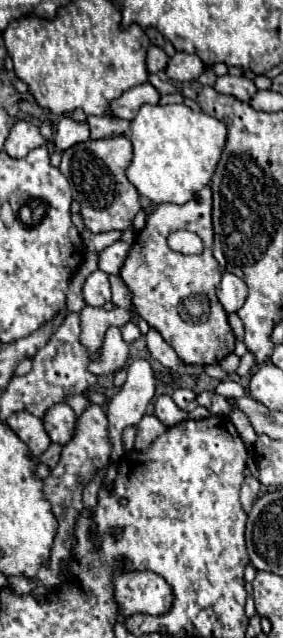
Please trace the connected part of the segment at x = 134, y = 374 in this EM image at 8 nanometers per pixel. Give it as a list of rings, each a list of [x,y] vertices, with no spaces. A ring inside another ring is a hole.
[[[145,359],[133,361],[129,365],[125,385],[105,407],[115,459],[123,455],[123,443],[121,443],[123,429],[129,425],[137,425],[141,421],[147,405],[155,395],[155,387],[157,387],[157,379],[149,361]]]

